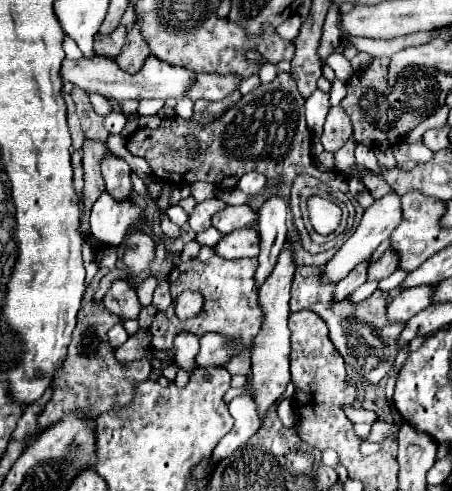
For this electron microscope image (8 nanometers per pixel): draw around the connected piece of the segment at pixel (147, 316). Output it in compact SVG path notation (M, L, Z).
M150 304L149 306L141 309L139 314L139 328L140 329L148 329L152 321L157 313L157 309L153 304Z

